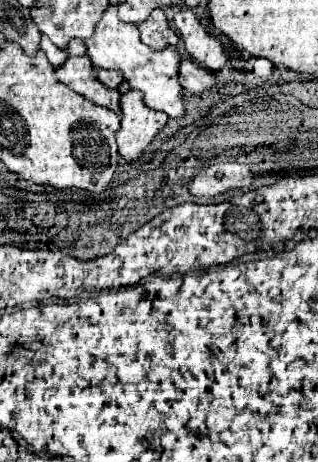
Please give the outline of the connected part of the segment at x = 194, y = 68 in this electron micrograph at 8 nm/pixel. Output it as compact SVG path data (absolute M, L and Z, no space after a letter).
M181 59L179 83L183 89L187 89L191 93L201 93L205 89L211 89L215 85L215 79L209 71L203 71L203 67L199 67L195 61Z

